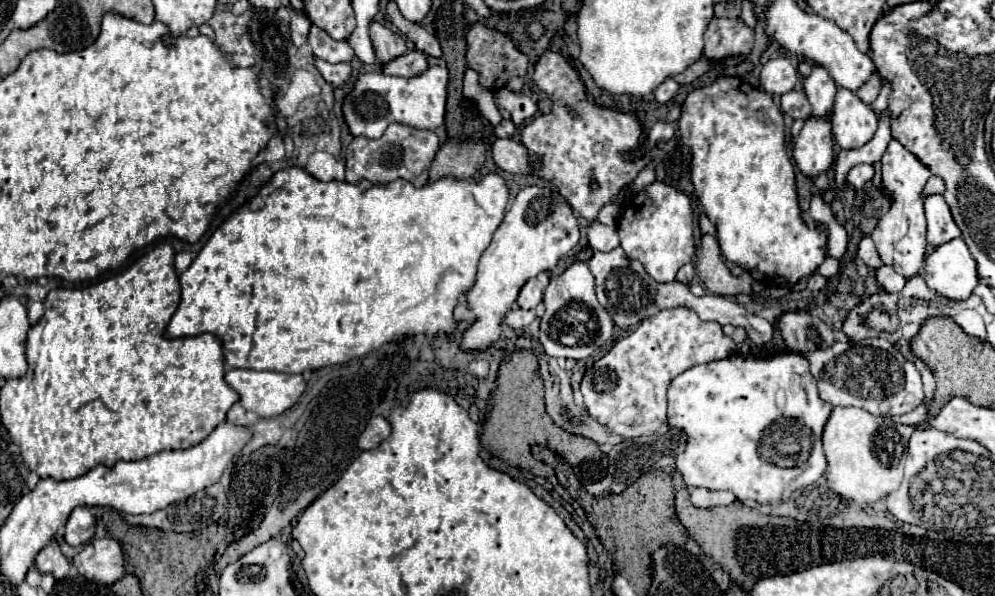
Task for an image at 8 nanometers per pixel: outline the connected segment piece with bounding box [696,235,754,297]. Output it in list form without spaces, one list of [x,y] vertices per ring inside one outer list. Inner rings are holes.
[[[702,235],[700,251],[696,253],[696,273],[706,289],[714,295],[736,297],[738,293],[752,293],[752,277],[748,273],[734,277],[724,265],[720,247],[714,235]]]

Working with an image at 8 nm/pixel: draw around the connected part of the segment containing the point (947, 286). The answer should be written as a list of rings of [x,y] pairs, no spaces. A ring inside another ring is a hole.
[[[962,237],[932,249],[932,253],[926,255],[922,275],[930,289],[954,301],[968,299],[978,285],[976,261]]]

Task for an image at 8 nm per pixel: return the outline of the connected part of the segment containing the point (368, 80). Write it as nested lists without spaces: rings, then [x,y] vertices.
[[[430,65],[422,75],[392,77],[384,73],[360,73],[350,93],[342,99],[342,115],[350,135],[382,137],[390,123],[410,125],[414,129],[436,129],[444,123],[444,103],[448,87],[448,69]]]

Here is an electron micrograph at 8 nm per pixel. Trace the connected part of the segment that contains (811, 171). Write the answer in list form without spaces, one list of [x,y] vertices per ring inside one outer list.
[[[832,115],[826,119],[810,117],[806,119],[794,145],[794,161],[800,171],[808,177],[818,175],[834,163],[832,151]]]

